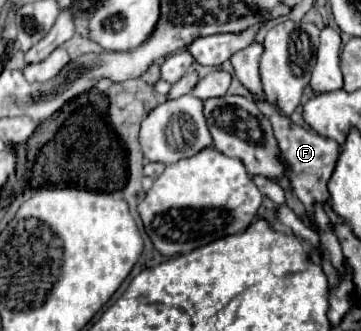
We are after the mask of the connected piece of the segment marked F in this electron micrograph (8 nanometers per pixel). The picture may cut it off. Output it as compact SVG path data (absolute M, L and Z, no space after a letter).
M261 101L259 103L259 109L261 113L273 123L273 131L275 131L275 139L277 139L277 145L279 145L279 151L281 151L281 161L287 165L287 179L291 181L291 187L293 187L293 193L301 199L301 203L307 207L309 211L309 217L311 217L311 209L313 209L313 203L315 201L327 201L329 199L329 191L327 191L327 183L333 175L333 169L335 169L335 163L339 159L339 145L327 137L321 137L317 133L311 133L311 131L305 131L303 127L299 125L293 125L289 121L289 117L281 115L273 105Z

